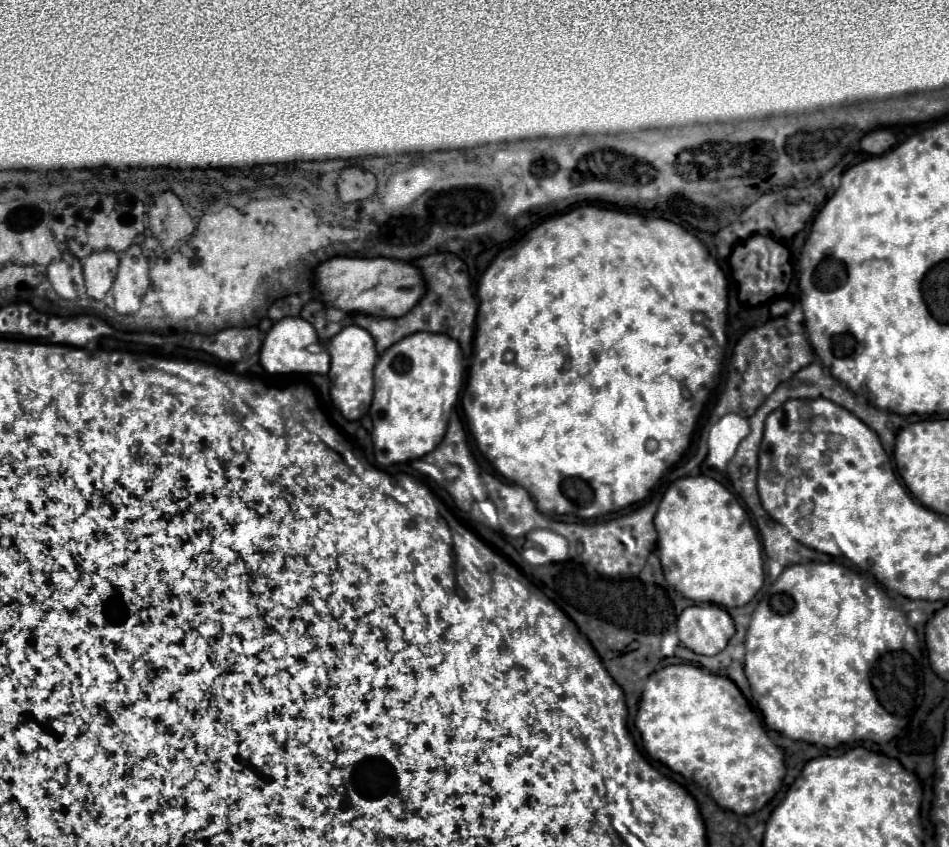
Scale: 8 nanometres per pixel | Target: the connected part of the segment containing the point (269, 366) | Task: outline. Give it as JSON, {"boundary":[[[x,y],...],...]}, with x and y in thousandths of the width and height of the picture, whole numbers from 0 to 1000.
{"boundary":[[[300,374],[292,381],[288,381],[288,386],[281,391],[281,398],[275,407],[273,414],[273,424],[275,431],[281,440],[286,443],[307,443],[307,440],[336,440],[342,443],[347,436],[347,421],[345,414],[336,414],[336,417],[328,417],[326,410],[334,405],[334,396],[332,388],[317,374]]]}

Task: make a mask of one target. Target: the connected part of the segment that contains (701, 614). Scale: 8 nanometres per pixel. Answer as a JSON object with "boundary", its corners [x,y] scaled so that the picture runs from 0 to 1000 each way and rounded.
{"boundary":[[[728,714],[713,733],[718,759],[737,773],[756,773],[774,747],[774,736],[758,714]]]}

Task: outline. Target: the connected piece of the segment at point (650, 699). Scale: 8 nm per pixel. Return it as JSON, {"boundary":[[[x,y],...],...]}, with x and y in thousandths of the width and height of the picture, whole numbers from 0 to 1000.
{"boundary":[[[726,783],[703,785],[686,795],[675,821],[675,847],[671,839],[669,858],[673,861],[678,870],[678,882],[686,896],[701,901],[707,910],[732,922],[762,955],[768,955],[777,962],[800,957],[823,932],[823,922],[827,917],[825,887],[810,872],[789,828],[766,799],[751,797]]]}

